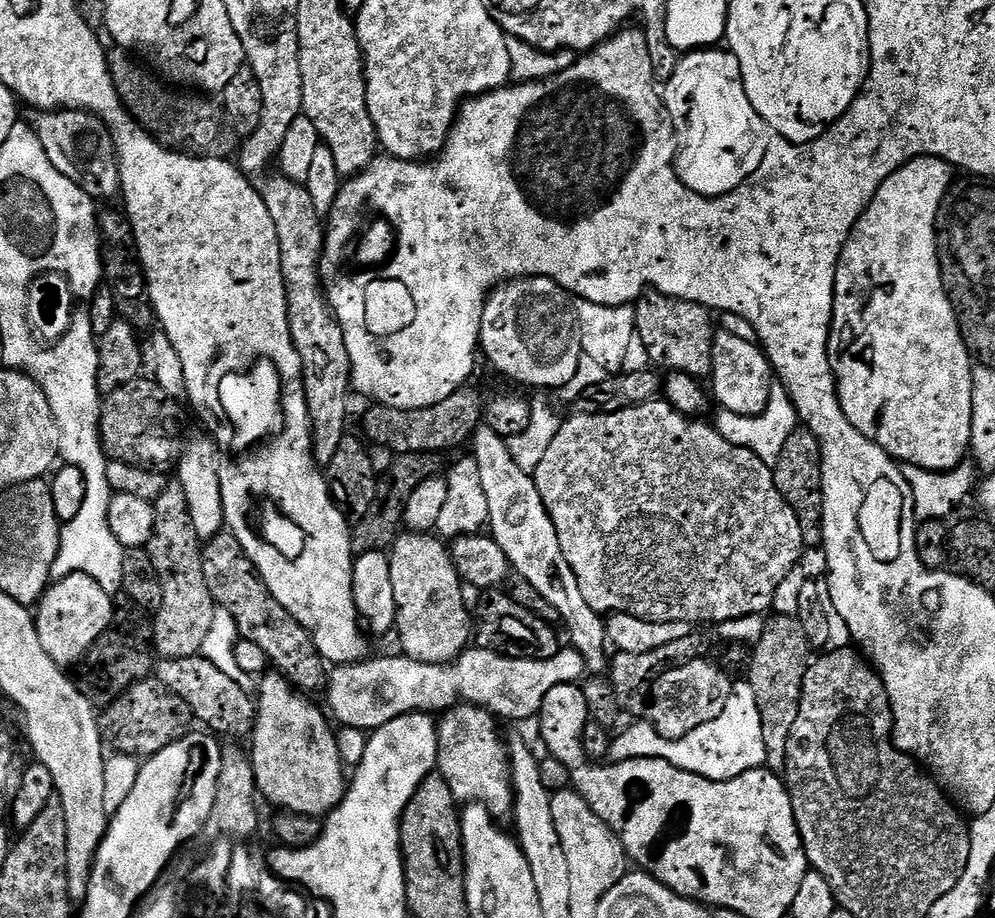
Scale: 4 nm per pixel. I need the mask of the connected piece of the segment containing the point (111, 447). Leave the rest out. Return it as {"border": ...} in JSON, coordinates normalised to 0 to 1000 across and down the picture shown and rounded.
{"border":[[[156,413],[132,414],[127,420],[108,428],[103,437],[102,484],[110,501],[122,501],[158,512],[168,511],[168,505],[176,507],[180,502],[187,487],[182,437],[167,429]]]}

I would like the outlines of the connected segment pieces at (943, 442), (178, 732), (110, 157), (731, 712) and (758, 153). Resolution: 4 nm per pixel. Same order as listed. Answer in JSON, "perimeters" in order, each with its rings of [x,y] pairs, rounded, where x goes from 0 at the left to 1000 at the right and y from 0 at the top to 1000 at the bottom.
{"perimeters":[[[[924,170],[911,176],[886,203],[882,203],[880,215],[872,221],[870,229],[862,237],[854,259],[849,264],[840,291],[840,319],[836,330],[836,358],[832,361],[832,389],[836,406],[840,410],[840,428],[844,435],[846,447],[850,455],[870,477],[874,477],[880,485],[905,505],[918,505],[936,514],[951,514],[968,505],[974,496],[975,455],[979,447],[977,437],[977,403],[979,390],[973,383],[969,369],[965,363],[965,353],[961,349],[961,338],[957,334],[953,317],[949,315],[949,304],[945,297],[945,279],[941,275],[941,236],[947,230],[951,218],[951,210],[959,199],[958,180],[945,174],[942,170]]],[[[140,741],[99,777],[101,801],[106,812],[118,820],[148,826],[159,821],[176,806],[182,806],[183,803],[190,801],[187,791],[195,791],[195,781],[188,767],[185,771],[185,784],[179,782],[179,771],[173,771],[181,769],[179,759],[181,758],[175,756],[175,752],[171,752],[162,741]]],[[[79,118],[44,120],[37,126],[40,127],[37,129],[36,135],[34,134],[36,149],[42,155],[50,176],[54,176],[56,184],[62,190],[66,190],[66,194],[73,196],[79,205],[86,207],[86,211],[92,215],[93,219],[112,219],[109,217],[121,209],[121,174],[117,171],[117,160],[108,137],[94,123],[82,122]]],[[[740,743],[736,755],[722,782],[693,795],[684,806],[670,806],[647,782],[632,791],[628,797],[614,803],[610,827],[614,831],[640,826],[661,826],[711,850],[737,850],[759,837],[769,836],[770,808],[766,804],[766,782],[760,778],[758,752],[751,743]]],[[[695,54],[679,70],[671,93],[666,93],[665,108],[667,121],[675,131],[675,139],[679,143],[677,158],[677,178],[679,192],[688,200],[693,209],[707,214],[733,214],[766,176],[772,167],[774,141],[757,112],[751,107],[747,94],[746,76],[743,75],[742,63],[733,54]]]]}

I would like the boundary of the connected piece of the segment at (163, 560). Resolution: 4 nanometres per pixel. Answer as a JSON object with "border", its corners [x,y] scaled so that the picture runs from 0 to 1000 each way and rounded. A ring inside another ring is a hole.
{"border":[[[170,522],[167,534],[159,538],[155,548],[157,568],[151,600],[155,617],[165,636],[165,650],[163,660],[155,668],[153,700],[156,709],[166,719],[200,715],[206,709],[205,700],[213,688],[219,659],[211,647],[211,638],[207,638],[203,593],[193,586],[196,585],[197,578],[195,569],[189,562],[191,551],[187,551],[187,534],[183,534],[181,522]],[[188,584],[193,587],[185,588]]]}

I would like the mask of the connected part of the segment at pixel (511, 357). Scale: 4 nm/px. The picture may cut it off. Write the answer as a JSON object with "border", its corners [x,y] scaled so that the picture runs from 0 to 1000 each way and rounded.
{"border":[[[529,301],[522,305],[510,306],[494,315],[489,329],[486,330],[486,341],[484,342],[484,351],[482,352],[482,374],[484,388],[491,392],[501,404],[507,410],[512,410],[515,414],[520,414],[523,418],[532,418],[535,423],[556,423],[562,425],[568,418],[577,412],[577,407],[581,407],[581,394],[583,389],[587,387],[586,377],[583,376],[583,359],[580,349],[580,337],[577,334],[577,327],[572,319],[567,317],[567,313],[561,307],[557,307],[548,301]]]}

